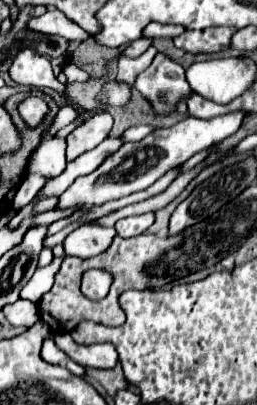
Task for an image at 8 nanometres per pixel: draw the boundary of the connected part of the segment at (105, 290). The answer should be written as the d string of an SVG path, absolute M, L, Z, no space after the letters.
M90 269L82 276L81 292L90 300L103 300L109 294L111 284L113 284L113 274L99 269Z

